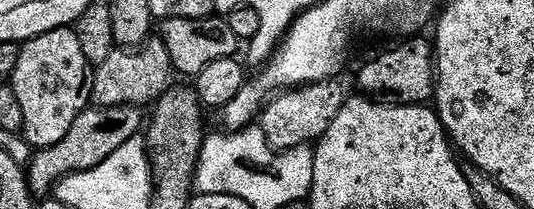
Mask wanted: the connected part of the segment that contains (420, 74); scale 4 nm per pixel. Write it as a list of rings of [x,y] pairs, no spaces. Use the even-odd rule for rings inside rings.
[[[425,36],[398,41],[394,50],[385,50],[373,58],[357,74],[357,86],[362,95],[388,106],[423,106],[435,98],[435,55],[433,43]]]

